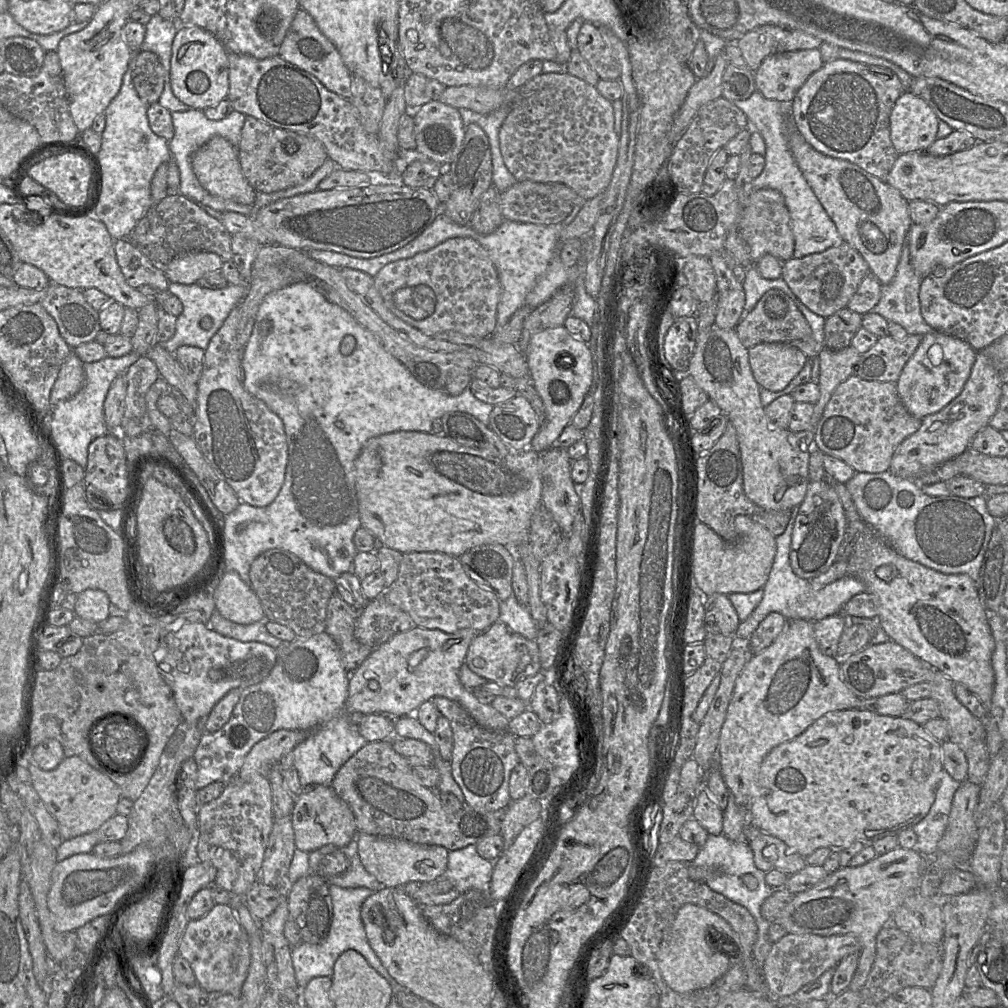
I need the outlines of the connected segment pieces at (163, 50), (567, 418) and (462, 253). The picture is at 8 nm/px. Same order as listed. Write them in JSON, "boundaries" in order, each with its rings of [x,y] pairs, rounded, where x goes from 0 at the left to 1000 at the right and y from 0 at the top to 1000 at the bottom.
{"boundaries":[[[[157,13],[144,25],[144,38],[138,50],[153,52],[162,66],[162,77],[169,76],[171,42],[178,28],[175,19],[165,19]]],[[[558,322],[530,331],[521,348],[521,354],[529,382],[540,400],[542,412],[525,444],[540,448],[551,441],[558,428],[566,420],[587,382],[587,352],[582,340],[565,331]]],[[[467,235],[446,236],[408,256],[387,260],[374,271],[371,281],[392,313],[424,332],[451,328],[479,335],[493,326],[493,304],[497,293],[494,270],[482,247]]]]}

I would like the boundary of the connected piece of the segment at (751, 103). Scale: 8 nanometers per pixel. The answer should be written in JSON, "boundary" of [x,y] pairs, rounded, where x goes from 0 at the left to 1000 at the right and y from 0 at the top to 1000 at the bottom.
{"boundary":[[[751,89],[740,99],[724,101],[740,114],[747,129],[752,130],[759,141],[759,165],[756,172],[747,179],[747,188],[762,187],[776,192],[783,210],[784,224],[788,235],[787,256],[794,257],[834,243],[837,238],[802,184],[784,150],[782,117],[785,117],[785,102],[774,102],[760,98]]]}

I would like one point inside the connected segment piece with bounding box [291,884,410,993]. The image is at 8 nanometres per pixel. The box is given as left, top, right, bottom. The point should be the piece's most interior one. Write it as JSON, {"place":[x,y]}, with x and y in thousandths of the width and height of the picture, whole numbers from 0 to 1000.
{"place":[344,925]}

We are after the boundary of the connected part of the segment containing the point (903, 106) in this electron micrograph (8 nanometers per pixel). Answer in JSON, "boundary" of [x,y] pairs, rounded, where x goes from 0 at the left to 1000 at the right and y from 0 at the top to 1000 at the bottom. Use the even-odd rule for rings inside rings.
{"boundary":[[[897,90],[889,99],[883,113],[883,138],[888,150],[894,154],[902,151],[918,151],[930,138],[932,118],[924,106],[903,90]]]}

